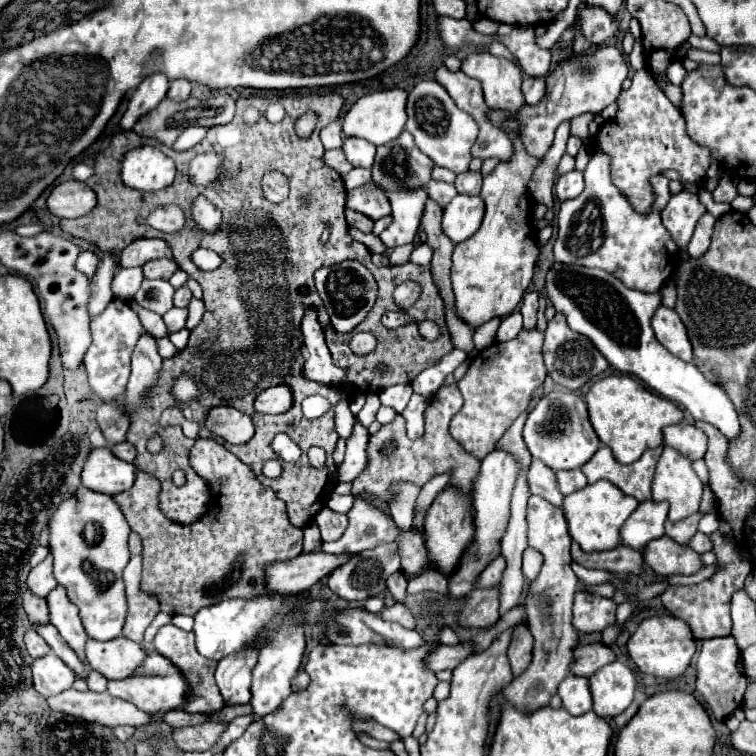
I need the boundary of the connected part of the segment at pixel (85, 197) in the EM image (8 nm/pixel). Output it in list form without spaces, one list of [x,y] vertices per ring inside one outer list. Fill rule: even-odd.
[[[68,180],[50,192],[46,206],[58,218],[80,218],[96,206],[96,194],[84,182]]]

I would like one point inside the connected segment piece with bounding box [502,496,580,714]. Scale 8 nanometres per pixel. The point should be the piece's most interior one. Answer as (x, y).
(549, 598)

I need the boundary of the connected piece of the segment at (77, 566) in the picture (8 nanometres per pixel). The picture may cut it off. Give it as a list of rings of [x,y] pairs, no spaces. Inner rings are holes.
[[[84,486],[78,492],[64,500],[52,514],[50,520],[50,552],[54,556],[54,578],[68,590],[70,600],[80,608],[80,620],[86,634],[94,640],[112,640],[122,634],[124,618],[126,618],[126,594],[122,582],[122,570],[128,564],[128,534],[130,526],[112,500],[112,496],[88,490]]]

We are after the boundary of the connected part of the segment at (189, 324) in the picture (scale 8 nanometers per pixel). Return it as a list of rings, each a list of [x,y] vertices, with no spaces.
[[[192,298],[190,306],[188,306],[188,320],[186,320],[186,328],[188,328],[188,330],[192,330],[192,328],[202,320],[202,314],[204,314],[204,302],[202,302],[202,300]]]

